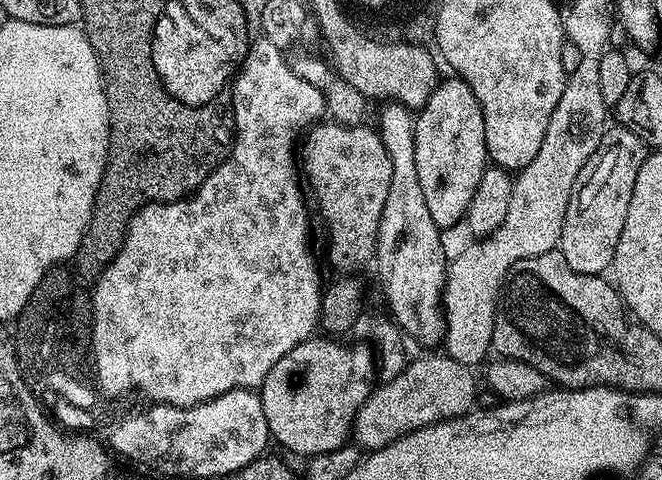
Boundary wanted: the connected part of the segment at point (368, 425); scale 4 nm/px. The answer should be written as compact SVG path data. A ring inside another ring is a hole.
M447 354L420 356L417 360L415 357L404 367L402 374L398 374L398 378L373 387L356 415L355 443L364 450L385 448L414 430L473 411L477 404L476 376L472 372L475 371L469 365Z

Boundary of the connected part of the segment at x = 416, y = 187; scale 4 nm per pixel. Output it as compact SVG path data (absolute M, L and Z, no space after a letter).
M385 103L376 122L388 157L391 158L391 182L387 191L386 203L383 206L382 218L379 222L379 234L376 236L375 264L384 286L384 294L390 310L391 319L407 337L416 338L424 344L439 345L444 339L445 322L443 313L443 292L447 276L448 257L442 244L442 230L430 216L426 207L425 195L422 194L421 183L418 182L417 162L414 158L415 117L411 109L404 104Z

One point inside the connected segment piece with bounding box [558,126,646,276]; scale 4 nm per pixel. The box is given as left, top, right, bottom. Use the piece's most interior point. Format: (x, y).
(589, 240)

